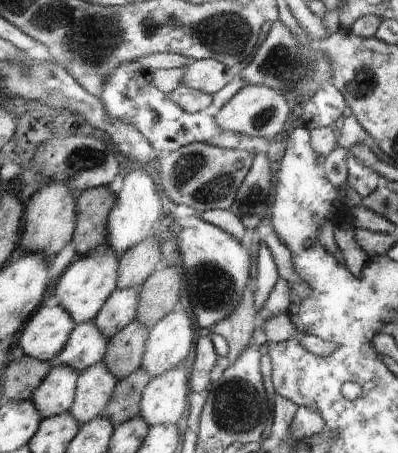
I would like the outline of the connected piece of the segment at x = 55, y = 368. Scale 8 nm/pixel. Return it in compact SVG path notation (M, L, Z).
M53 360L48 376L33 392L32 401L42 419L72 410L79 378L80 374L74 369L58 365L57 360Z

